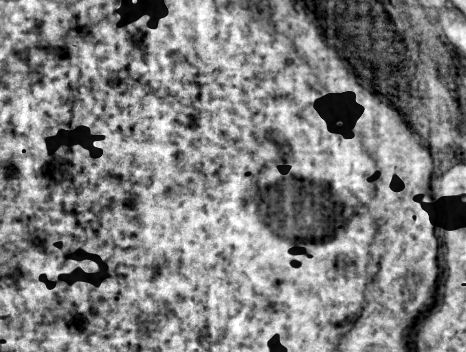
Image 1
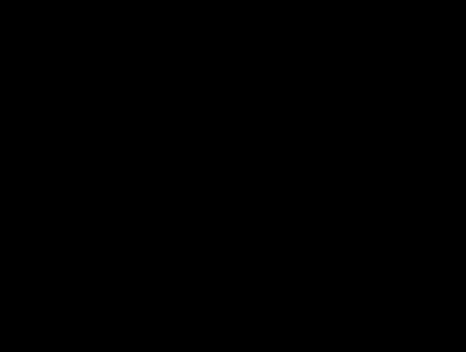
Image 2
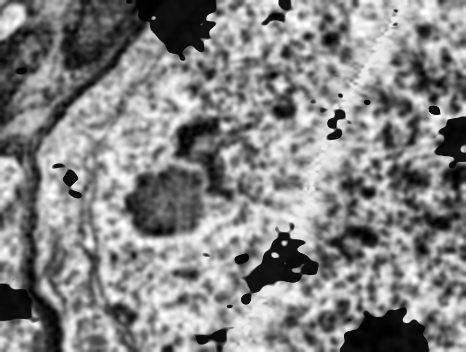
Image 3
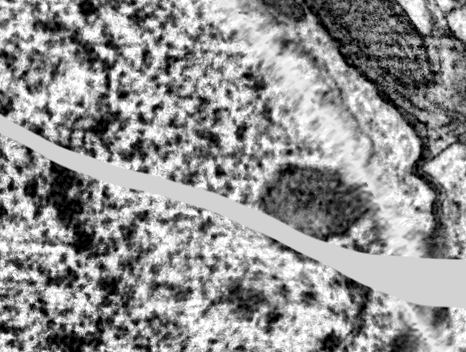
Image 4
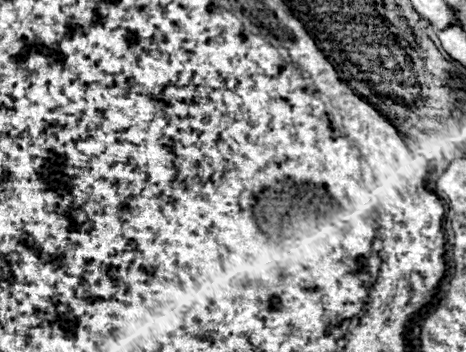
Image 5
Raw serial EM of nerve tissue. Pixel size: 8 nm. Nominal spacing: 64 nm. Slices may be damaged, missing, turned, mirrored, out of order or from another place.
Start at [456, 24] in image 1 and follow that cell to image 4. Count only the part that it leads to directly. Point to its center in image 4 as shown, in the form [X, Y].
[463, 23]

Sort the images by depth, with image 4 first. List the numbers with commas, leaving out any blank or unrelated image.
4, 5, 1, 3

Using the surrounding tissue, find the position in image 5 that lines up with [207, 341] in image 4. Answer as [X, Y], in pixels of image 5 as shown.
[210, 321]

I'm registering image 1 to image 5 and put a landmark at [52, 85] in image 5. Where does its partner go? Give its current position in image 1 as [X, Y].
[58, 82]

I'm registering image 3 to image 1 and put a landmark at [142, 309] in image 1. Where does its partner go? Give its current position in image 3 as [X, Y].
[319, 317]

